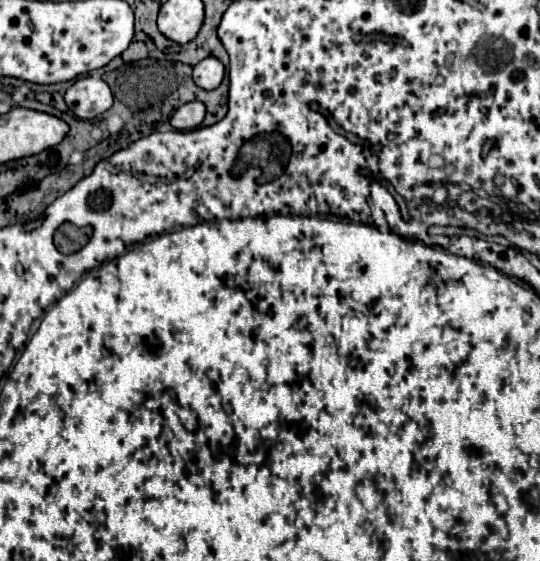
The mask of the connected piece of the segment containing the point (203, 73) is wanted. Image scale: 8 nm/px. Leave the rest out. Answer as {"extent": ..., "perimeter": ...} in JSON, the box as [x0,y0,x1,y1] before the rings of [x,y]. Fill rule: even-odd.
{"extent":[193,56,225,90],"perimeter":[[[213,56],[201,60],[199,64],[193,66],[193,80],[195,80],[195,84],[199,88],[215,90],[221,84],[223,76],[225,76],[223,64],[217,58],[213,58]]]}

